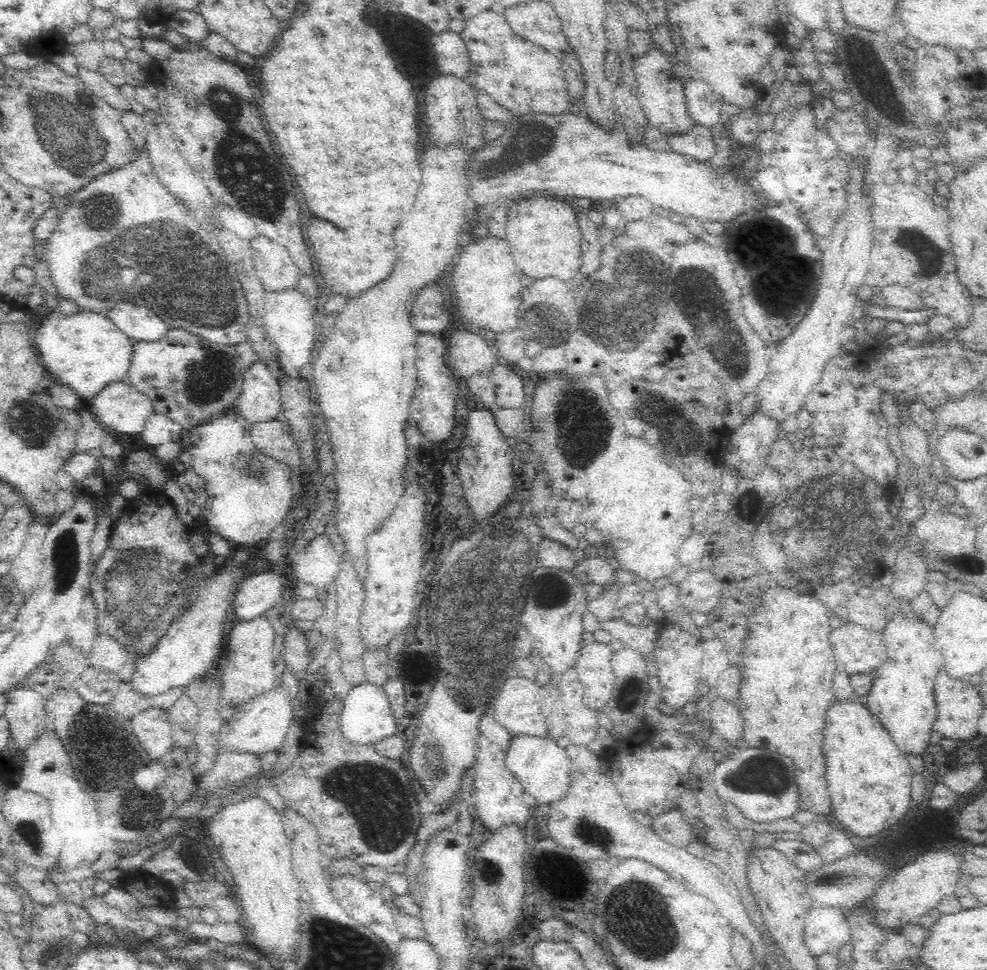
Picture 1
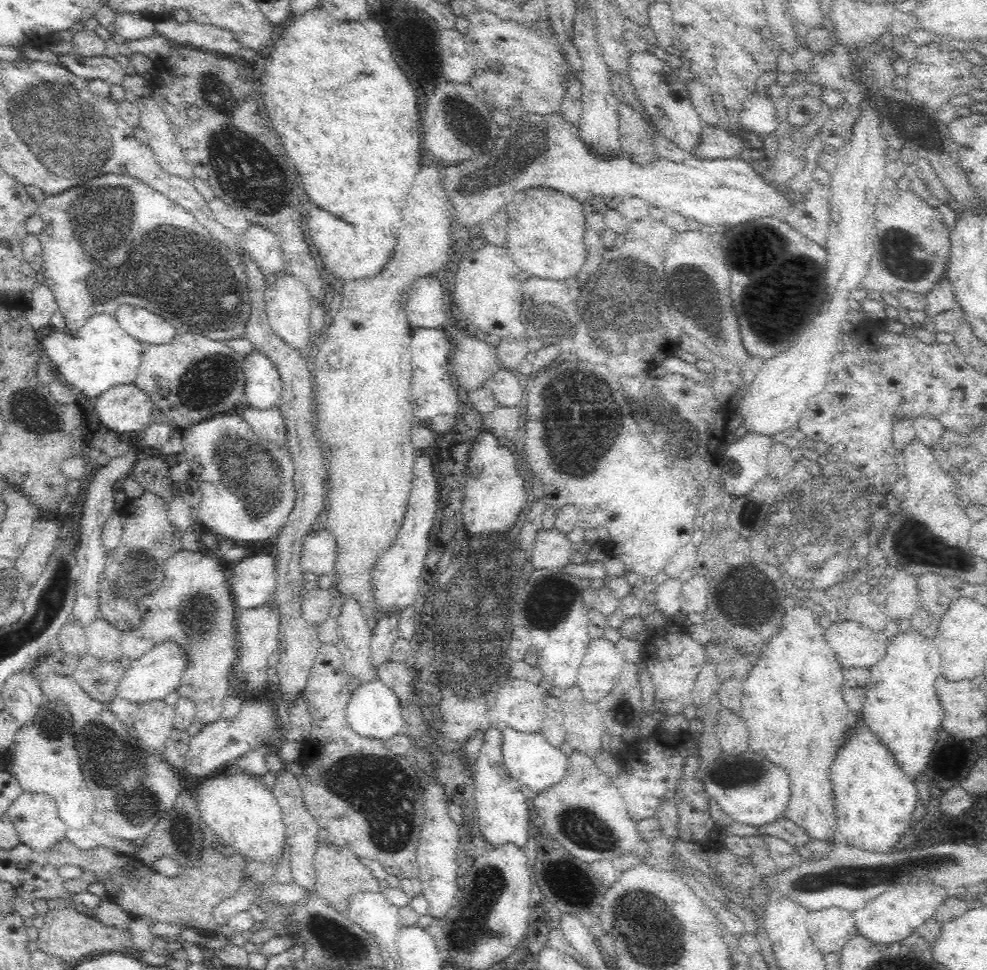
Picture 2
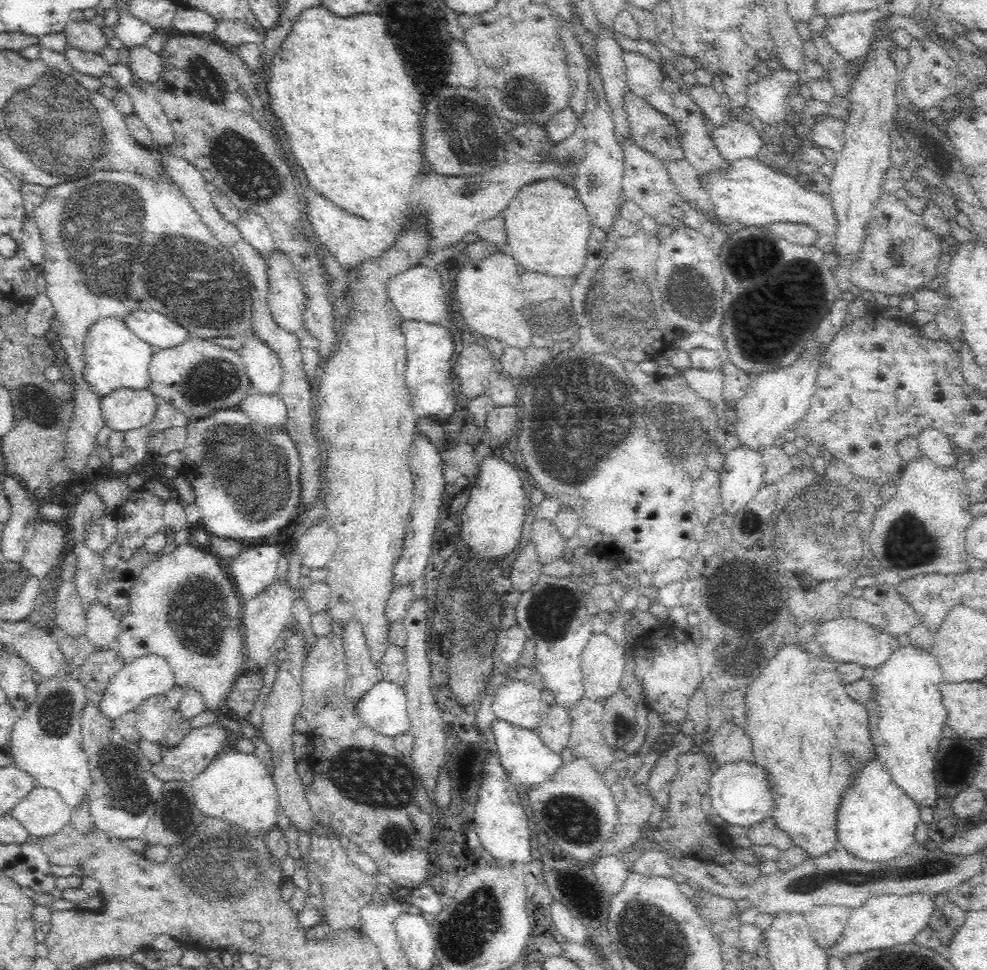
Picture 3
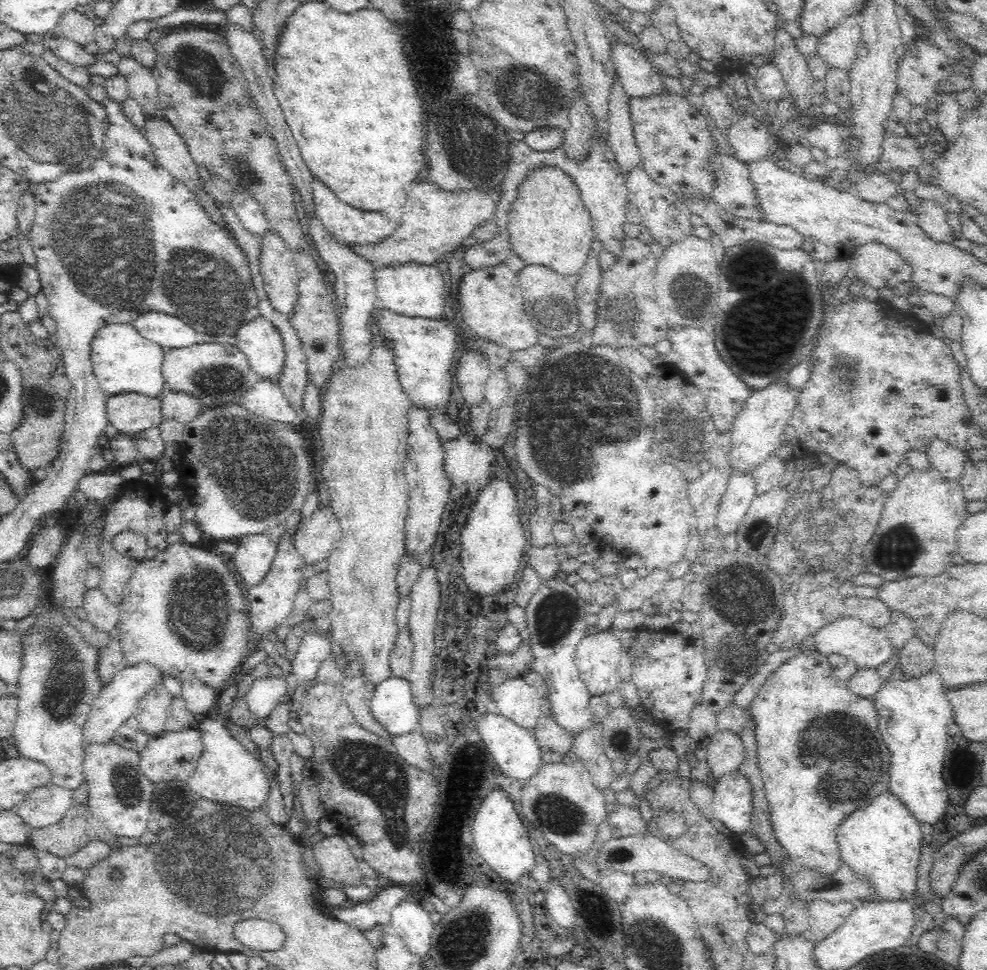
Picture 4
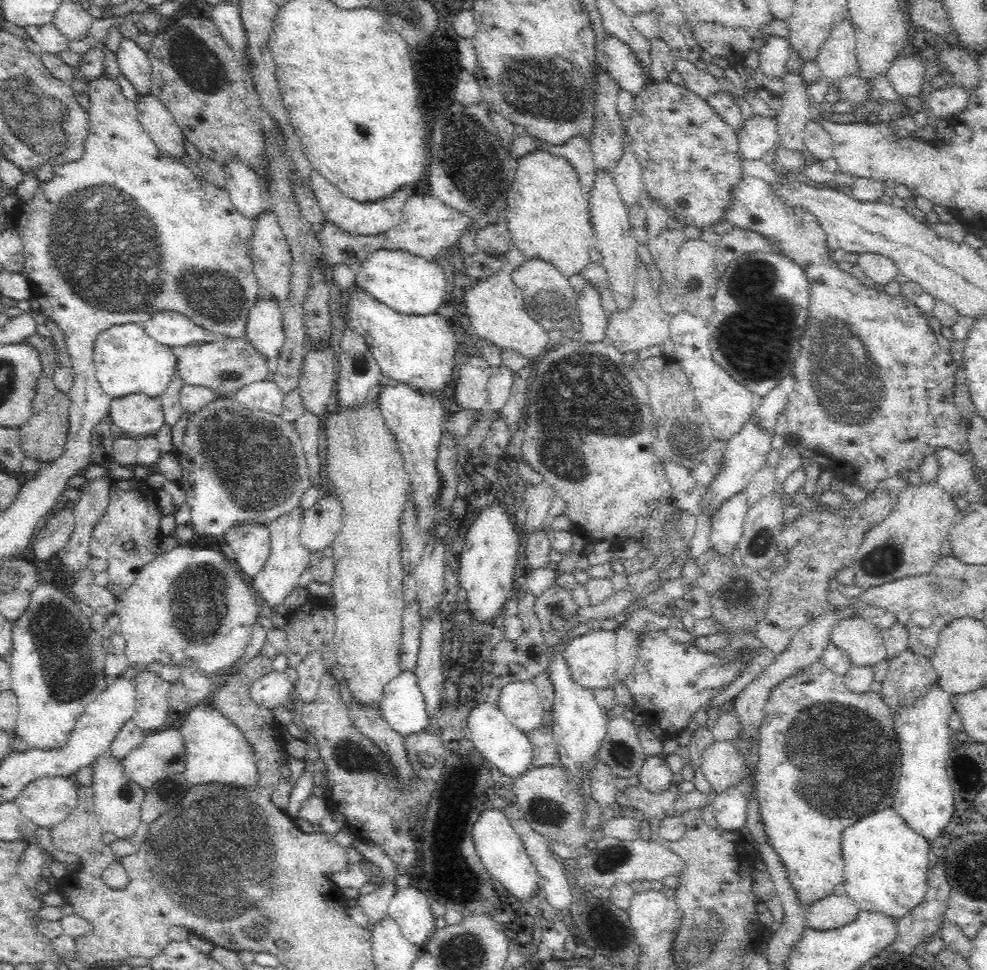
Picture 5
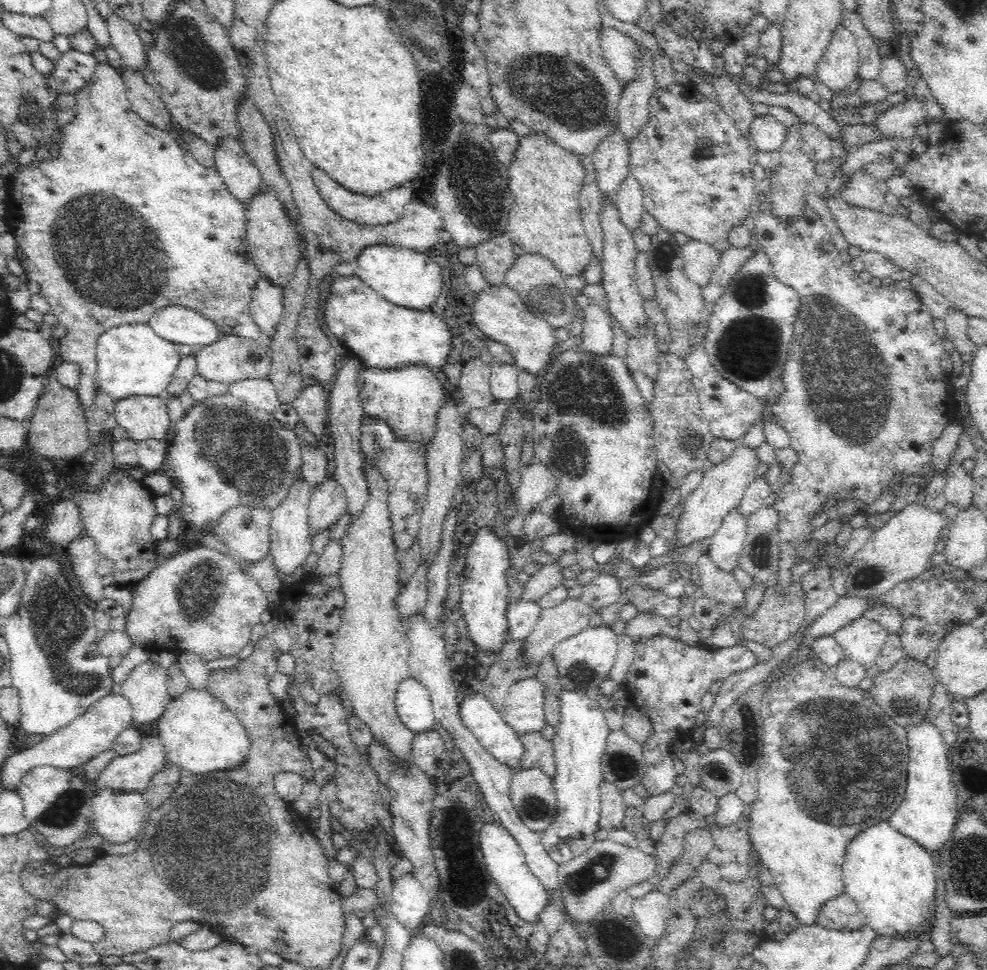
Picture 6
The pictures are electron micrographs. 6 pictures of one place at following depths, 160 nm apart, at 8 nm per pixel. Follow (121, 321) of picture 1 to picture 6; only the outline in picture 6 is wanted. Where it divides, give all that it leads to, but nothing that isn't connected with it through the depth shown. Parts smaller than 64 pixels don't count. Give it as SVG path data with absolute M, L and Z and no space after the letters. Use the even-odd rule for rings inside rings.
M168 306L154 312L147 322L162 339L197 349L218 340L222 334L213 322L183 306Z

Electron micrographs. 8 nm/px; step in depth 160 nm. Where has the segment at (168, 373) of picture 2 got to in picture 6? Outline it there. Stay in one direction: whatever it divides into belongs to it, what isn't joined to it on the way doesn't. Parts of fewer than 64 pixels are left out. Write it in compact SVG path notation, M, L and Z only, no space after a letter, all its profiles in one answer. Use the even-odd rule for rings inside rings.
M221 334L216 342L193 351L196 374L208 382L222 382L227 385L240 380L268 379L272 362L270 346L271 339L262 334L255 339Z

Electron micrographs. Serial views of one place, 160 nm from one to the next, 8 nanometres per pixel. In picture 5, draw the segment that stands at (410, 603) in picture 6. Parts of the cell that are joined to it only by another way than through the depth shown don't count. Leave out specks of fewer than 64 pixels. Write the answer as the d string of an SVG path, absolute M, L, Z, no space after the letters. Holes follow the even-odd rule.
M417 602L405 606L401 628L401 649L398 655L401 672L414 672L423 628Z

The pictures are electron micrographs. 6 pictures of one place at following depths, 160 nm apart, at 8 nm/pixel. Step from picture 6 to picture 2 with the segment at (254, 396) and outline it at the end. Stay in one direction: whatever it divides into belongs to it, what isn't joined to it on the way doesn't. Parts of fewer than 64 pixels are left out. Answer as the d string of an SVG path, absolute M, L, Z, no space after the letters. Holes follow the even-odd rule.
M241 406L239 410L257 438L274 446L282 447L287 444L285 420L277 406L270 410Z

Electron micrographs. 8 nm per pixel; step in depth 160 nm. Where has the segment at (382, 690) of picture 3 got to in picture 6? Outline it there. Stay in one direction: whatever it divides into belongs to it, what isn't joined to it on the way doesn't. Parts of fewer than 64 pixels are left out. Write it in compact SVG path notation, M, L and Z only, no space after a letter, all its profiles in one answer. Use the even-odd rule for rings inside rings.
M408 676L397 684L393 704L401 724L410 732L426 732L434 726L435 714L429 692L416 679Z

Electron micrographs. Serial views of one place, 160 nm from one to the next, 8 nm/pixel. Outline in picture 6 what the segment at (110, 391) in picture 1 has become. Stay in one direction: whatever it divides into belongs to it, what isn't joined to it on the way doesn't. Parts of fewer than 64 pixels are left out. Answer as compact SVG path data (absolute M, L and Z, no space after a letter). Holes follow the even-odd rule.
M130 395L115 401L117 426L126 430L129 439L162 439L171 424L163 396Z

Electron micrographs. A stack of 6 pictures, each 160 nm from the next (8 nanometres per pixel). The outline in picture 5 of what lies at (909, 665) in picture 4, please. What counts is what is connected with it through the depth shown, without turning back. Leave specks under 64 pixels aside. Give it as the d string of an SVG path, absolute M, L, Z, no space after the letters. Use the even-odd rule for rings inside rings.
M904 649L889 660L885 677L879 691L884 702L890 707L911 703L916 697L928 691L937 682L933 661L926 655L912 649Z

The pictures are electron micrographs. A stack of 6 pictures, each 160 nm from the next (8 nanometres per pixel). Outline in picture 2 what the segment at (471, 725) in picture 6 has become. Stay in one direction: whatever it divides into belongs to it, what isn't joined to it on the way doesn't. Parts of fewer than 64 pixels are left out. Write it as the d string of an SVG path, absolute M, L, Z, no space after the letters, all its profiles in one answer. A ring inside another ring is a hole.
M506 728L504 730L504 744L502 746L504 746L502 748L502 756L506 770L522 786L528 786L534 794L538 795L542 794L542 792L548 792L566 774L568 756L564 752L560 752L558 748L550 746L540 732L538 734L518 734L518 732Z

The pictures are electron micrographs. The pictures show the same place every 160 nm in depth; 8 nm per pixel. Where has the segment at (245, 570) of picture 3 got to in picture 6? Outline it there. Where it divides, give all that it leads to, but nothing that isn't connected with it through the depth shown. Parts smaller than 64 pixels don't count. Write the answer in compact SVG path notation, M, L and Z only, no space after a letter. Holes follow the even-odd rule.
M239 507L229 511L214 532L228 548L236 550L249 565L263 560L270 552L271 512Z

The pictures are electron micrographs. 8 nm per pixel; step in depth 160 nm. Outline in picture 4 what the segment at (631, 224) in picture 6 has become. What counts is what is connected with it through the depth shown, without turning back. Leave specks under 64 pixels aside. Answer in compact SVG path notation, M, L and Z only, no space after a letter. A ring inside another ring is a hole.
M616 73L612 78L609 93L608 143L625 178L629 168L641 162L641 156L633 134L633 124L629 113L629 96Z

